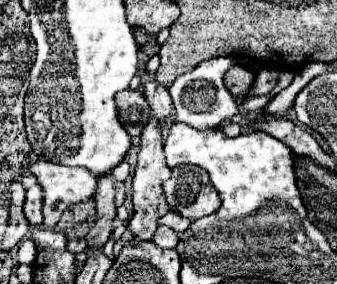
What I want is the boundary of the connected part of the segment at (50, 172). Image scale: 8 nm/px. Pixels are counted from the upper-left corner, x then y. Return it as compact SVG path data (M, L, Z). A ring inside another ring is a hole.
M39 159L29 165L29 171L37 177L37 183L43 189L43 223L51 227L59 219L59 203L73 205L87 201L97 189L97 179L83 167L65 167Z

